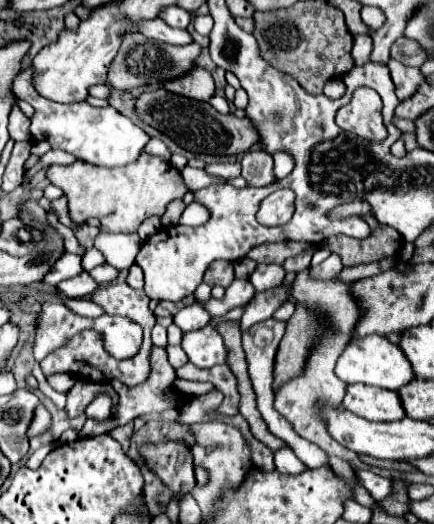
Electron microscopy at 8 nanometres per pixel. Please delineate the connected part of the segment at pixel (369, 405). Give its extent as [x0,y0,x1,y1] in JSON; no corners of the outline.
[342,384,406,422]

